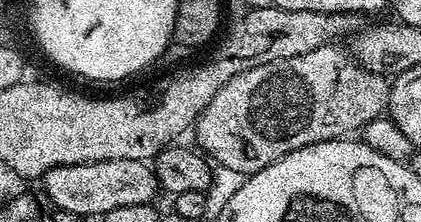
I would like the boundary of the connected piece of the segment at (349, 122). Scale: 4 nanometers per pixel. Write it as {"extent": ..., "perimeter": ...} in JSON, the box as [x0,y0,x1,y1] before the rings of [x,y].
{"extent":[194,44,389,174],"perimeter":[[[327,44],[318,50],[310,50],[310,54],[298,54],[294,58],[278,58],[274,62],[242,70],[242,74],[230,78],[230,82],[226,82],[226,86],[210,98],[194,125],[196,140],[200,143],[198,148],[219,167],[251,174],[302,146],[323,140],[343,140],[359,133],[371,120],[385,115],[389,87],[389,81],[381,73],[363,68],[357,64],[351,51],[344,49],[343,52],[336,44]]]}

